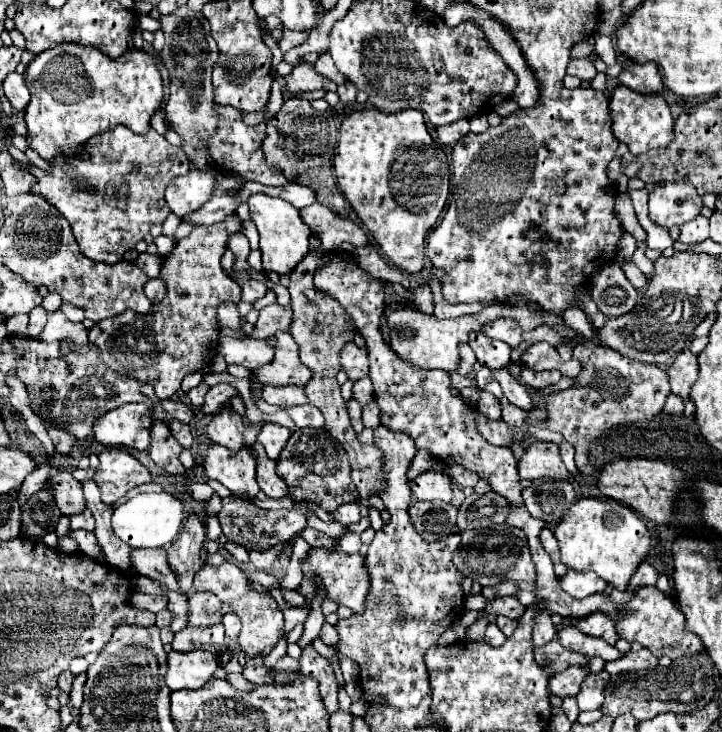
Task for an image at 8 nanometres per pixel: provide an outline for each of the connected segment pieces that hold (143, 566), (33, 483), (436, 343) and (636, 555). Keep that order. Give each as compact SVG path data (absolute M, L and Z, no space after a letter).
M162 548L132 550L130 560L132 560L132 566L130 566L132 572L160 580L168 590L180 592L178 582L176 582L176 574L168 568L168 562L166 562L166 550L162 550Z
M48 462L42 464L42 466L38 466L38 470L32 472L32 474L26 478L26 482L22 484L20 494L18 494L18 502L24 502L24 500L28 500L34 492L38 492L38 490L44 486L44 482L46 482L46 478L48 478L50 474L52 474L52 466L48 466Z
M400 306L392 310L392 330L390 344L392 350L418 368L440 368L452 372L458 368L458 344L468 342L470 330L480 330L490 324L494 318L502 318L502 306L486 306L480 314L460 316L460 318L436 318L434 314L422 314L416 308Z
M582 498L562 516L554 536L560 544L560 562L578 572L596 572L616 590L626 590L638 564L650 550L646 520L622 502Z

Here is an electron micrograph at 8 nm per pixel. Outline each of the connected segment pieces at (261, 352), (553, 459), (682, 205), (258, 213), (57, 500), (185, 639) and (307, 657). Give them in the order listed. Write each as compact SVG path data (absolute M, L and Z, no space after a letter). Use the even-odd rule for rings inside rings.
M222 334L220 336L220 354L228 364L240 364L248 370L254 370L262 364L268 364L274 358L274 348L268 340L258 338L232 338Z
M534 440L526 446L524 456L518 462L520 478L538 480L538 478L554 478L554 480L570 480L572 474L564 466L560 458L560 448L554 442Z
M664 182L650 192L648 218L662 226L672 228L694 220L702 210L702 198L688 182Z
M252 194L248 198L250 220L256 224L260 232L260 252L262 252L262 266L264 270L276 274L290 274L294 266L308 254L308 238L310 228L302 222L300 212L282 198L272 198L268 194Z
M56 472L50 480L50 486L54 486L54 504L62 514L72 516L86 508L82 484L74 480L70 472Z
M186 626L184 630L180 630L178 634L174 634L172 640L172 648L174 650L198 650L202 648L202 644L220 644L224 646L224 626L210 626L210 628L192 628Z
M308 646L308 648L302 650L300 670L306 676L318 680L320 694L322 694L322 700L324 700L328 714L330 716L336 714L340 710L340 706L338 706L338 682L336 682L336 676L334 676L330 662L324 660L312 646Z

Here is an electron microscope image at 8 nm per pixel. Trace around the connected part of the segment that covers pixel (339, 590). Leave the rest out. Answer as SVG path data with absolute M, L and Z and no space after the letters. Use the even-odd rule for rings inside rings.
M310 550L308 556L302 560L302 582L294 588L304 600L318 596L318 590L324 590L326 600L334 600L340 606L348 606L352 612L364 610L364 600L368 594L368 572L364 570L364 556L360 554L342 554L340 550Z

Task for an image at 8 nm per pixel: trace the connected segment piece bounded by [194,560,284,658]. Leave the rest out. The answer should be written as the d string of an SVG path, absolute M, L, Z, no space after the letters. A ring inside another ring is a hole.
M226 560L220 566L210 566L206 564L196 576L194 576L194 590L196 592L212 592L218 596L222 604L228 604L232 612L240 618L242 630L238 634L238 646L242 652L250 658L254 656L266 656L270 650L282 640L284 636L284 616L278 610L278 604L272 594L268 592L258 592L254 590L252 582L244 576L244 572L232 562Z

